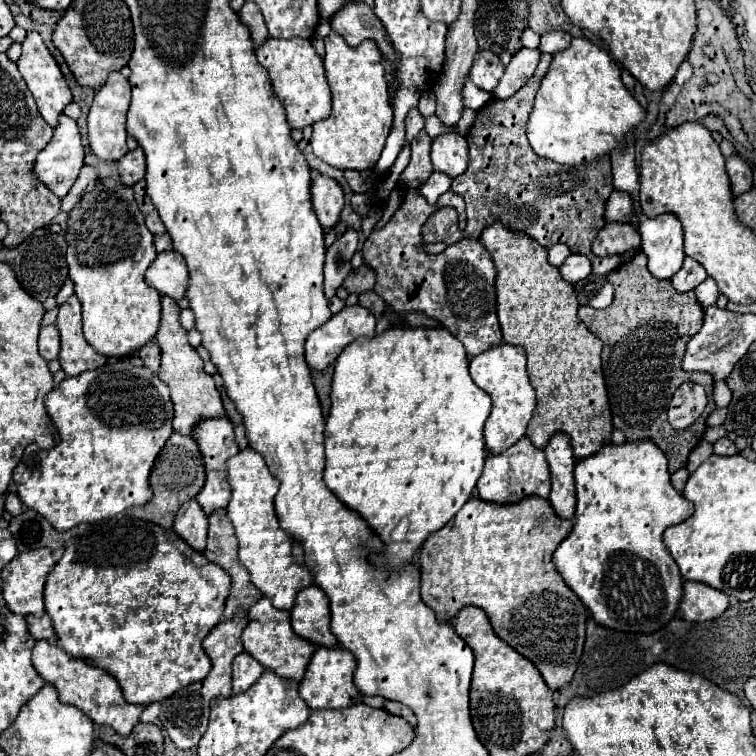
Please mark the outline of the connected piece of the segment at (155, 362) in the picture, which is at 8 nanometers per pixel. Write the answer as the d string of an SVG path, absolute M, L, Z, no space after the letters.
M151 340L151 342L147 342L143 348L139 348L139 358L143 360L143 364L145 364L149 370L157 372L157 370L159 370L159 362L161 362L161 352L159 352L157 342Z

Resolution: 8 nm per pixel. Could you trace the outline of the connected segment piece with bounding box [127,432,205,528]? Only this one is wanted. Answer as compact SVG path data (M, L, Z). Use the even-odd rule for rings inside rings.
M175 432L167 440L163 450L159 452L159 456L155 460L155 466L151 470L149 482L151 482L151 488L153 488L151 502L147 502L143 506L137 506L137 508L129 508L127 514L135 516L135 518L149 520L149 522L155 522L155 524L159 524L163 528L171 528L181 504L195 498L201 492L203 484L205 484L203 458L201 458L201 452L199 452L199 446L195 444L195 440L189 438L189 436L179 436Z

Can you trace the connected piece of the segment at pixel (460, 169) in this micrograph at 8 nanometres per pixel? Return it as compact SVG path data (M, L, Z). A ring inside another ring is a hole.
M455 132L441 134L433 140L431 148L433 170L445 172L451 178L461 176L469 164L469 146L467 140Z

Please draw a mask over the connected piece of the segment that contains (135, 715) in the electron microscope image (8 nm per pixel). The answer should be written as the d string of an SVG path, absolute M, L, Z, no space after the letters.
M39 640L35 644L35 648L33 648L33 666L45 682L49 682L57 688L59 700L63 704L77 706L95 724L99 724L99 726L107 724L113 730L117 730L121 736L129 736L131 730L135 728L135 724L139 722L139 714L141 714L143 708L135 706L135 704L129 704L123 698L123 692L121 692L117 680L113 676L109 676L107 672L103 672L101 668L89 666L85 660L63 652L63 648L59 648L55 644L49 644L47 640Z

